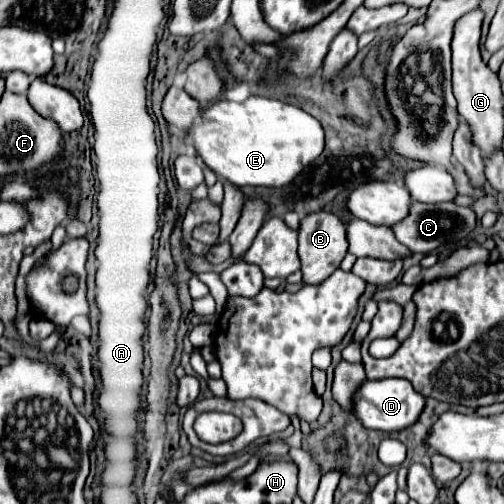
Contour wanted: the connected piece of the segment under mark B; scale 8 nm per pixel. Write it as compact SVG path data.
M313 212L305 220L301 220L299 228L299 260L301 260L301 272L305 284L321 284L327 280L341 264L343 256L347 254L347 242L345 242L345 224L329 212Z

